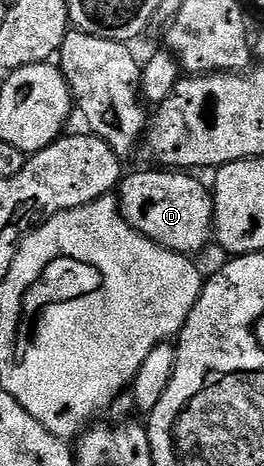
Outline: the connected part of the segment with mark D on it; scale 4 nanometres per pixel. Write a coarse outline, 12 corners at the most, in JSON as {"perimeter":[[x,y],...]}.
{"perimeter":[[151,167],[118,186],[134,231],[175,253],[213,240],[212,193]]}

